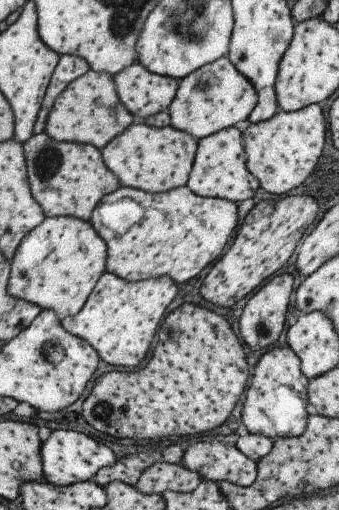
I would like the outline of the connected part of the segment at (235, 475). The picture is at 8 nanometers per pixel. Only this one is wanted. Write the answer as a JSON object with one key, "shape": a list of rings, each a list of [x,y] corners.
{"shape":[[[194,442],[184,452],[181,465],[200,474],[202,480],[218,484],[229,481],[237,486],[251,486],[257,478],[257,464],[230,444]]]}

